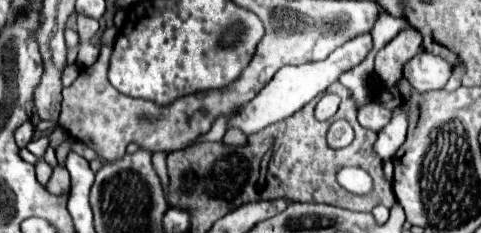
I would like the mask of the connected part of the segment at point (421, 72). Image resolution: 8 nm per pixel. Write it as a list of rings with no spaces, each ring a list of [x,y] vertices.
[[[420,52],[410,62],[406,62],[404,78],[410,82],[410,86],[416,92],[430,92],[440,90],[450,78],[450,68],[444,64],[444,60],[438,60],[432,54]]]

